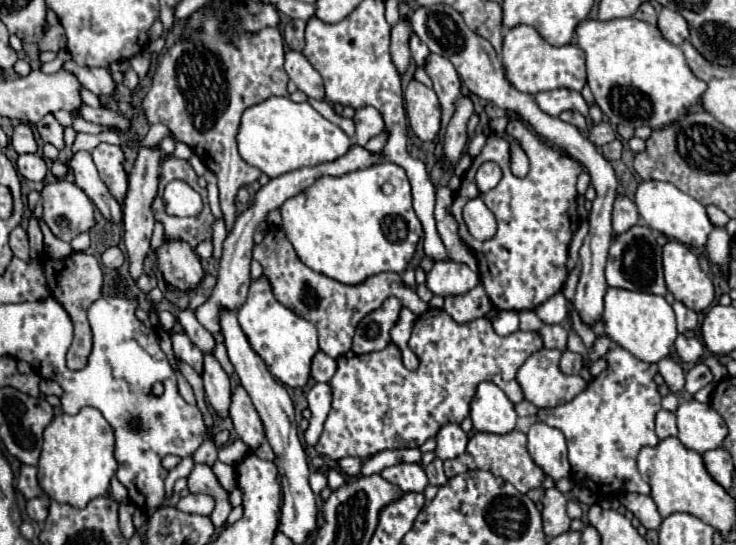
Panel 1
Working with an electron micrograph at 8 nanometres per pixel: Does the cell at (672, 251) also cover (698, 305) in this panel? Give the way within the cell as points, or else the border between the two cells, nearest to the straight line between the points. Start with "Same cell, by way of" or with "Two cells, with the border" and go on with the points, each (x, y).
Same cell, by way of (685, 281)

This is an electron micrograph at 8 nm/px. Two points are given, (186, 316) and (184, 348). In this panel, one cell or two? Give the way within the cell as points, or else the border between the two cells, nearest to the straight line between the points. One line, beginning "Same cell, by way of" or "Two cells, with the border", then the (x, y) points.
Two cells, with the border (183, 331), (189, 337), (189, 340), (204, 354)

